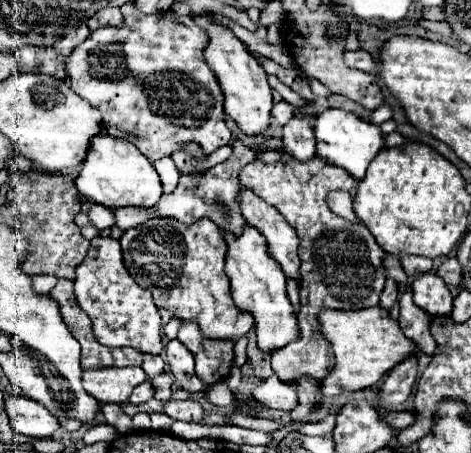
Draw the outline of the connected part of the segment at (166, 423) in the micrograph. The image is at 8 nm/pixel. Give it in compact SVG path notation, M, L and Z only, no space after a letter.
M160 412L150 414L150 418L153 421L153 424L151 424L151 429L156 431L167 431L169 426L171 426L171 424L174 422L174 420L165 413Z

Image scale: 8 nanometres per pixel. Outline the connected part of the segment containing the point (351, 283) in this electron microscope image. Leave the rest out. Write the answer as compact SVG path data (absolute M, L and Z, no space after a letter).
M263 150L261 154L257 154L257 158L239 172L239 180L241 184L253 188L255 194L259 194L265 202L273 204L301 238L301 308L297 312L299 338L287 344L285 348L273 352L271 366L283 382L297 378L297 374L309 374L321 380L325 376L325 370L333 366L333 354L329 354L329 344L321 338L317 314L323 308L361 310L369 306L379 306L379 296L387 280L381 266L383 250L381 246L377 246L373 234L361 224L353 224L345 218L339 218L327 206L329 192L351 192L357 182L353 176L347 174L347 170L329 166L317 156L309 162L299 162L281 150Z

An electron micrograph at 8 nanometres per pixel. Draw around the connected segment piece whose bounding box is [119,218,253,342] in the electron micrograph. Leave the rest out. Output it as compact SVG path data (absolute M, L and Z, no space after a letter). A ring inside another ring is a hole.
M151 218L123 232L119 244L129 276L141 288L151 290L157 308L197 322L207 338L229 338L235 342L251 330L253 316L235 306L229 278L223 270L227 244L219 226L209 222L209 218L193 224L183 224L175 218Z

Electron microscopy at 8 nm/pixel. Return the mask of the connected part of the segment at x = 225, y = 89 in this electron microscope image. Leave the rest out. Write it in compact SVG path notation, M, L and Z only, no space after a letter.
M211 14L193 16L193 20L209 36L209 42L203 50L203 58L207 62L207 66L213 70L213 74L221 86L221 92L225 98L225 112L239 124L239 128L245 134L265 132L265 128L271 122L271 108L273 108L267 72L263 70L259 60L247 50L247 46L233 34L231 28L217 24Z

